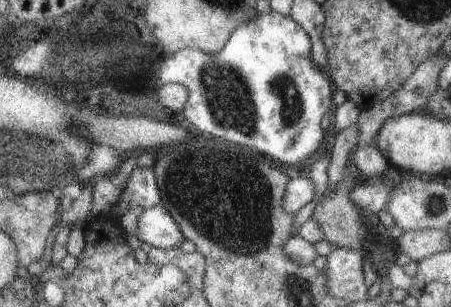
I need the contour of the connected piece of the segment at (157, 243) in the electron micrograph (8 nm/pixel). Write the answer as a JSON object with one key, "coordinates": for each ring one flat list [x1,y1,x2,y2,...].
{"coordinates":[[159,204,145,206,137,218,135,236,151,247,160,249,178,248,184,238,180,226]]}

